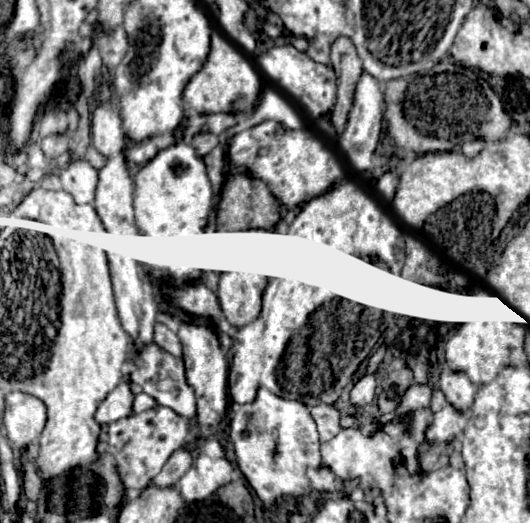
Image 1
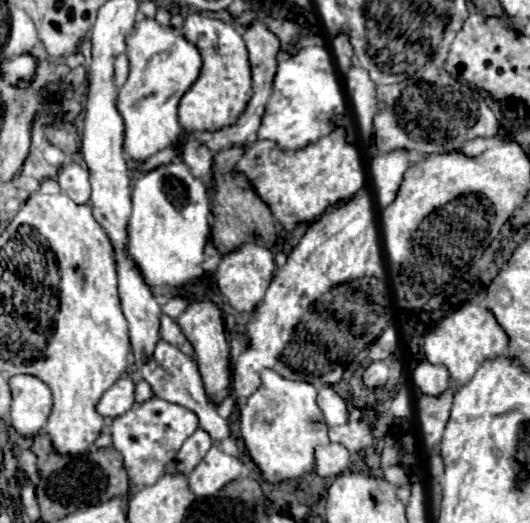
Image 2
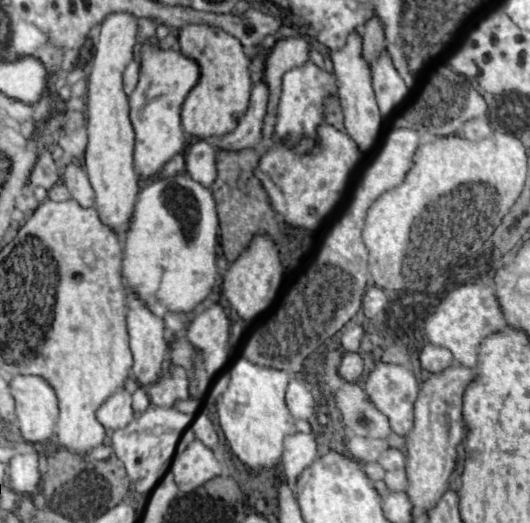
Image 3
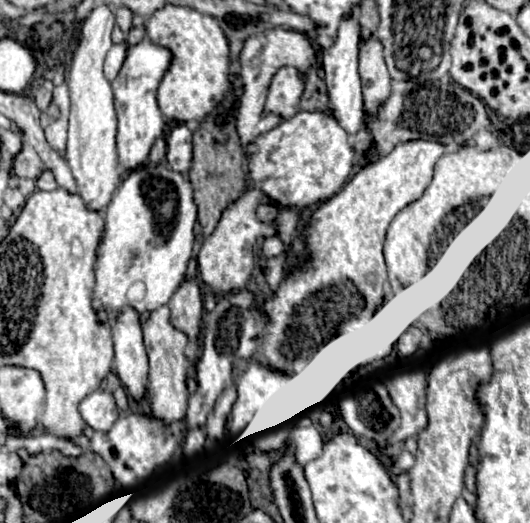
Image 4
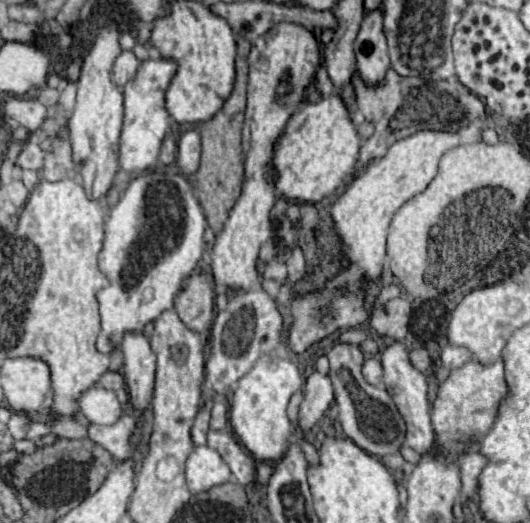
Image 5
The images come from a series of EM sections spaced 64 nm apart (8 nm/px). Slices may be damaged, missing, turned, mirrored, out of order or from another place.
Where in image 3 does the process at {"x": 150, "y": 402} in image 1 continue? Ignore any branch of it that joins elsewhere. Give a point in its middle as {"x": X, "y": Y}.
{"x": 141, "y": 401}

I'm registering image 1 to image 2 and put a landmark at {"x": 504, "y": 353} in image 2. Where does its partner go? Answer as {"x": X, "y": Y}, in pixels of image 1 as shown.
{"x": 526, "y": 351}

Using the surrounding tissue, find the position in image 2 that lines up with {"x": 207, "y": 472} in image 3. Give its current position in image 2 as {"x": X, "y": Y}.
{"x": 226, "y": 475}

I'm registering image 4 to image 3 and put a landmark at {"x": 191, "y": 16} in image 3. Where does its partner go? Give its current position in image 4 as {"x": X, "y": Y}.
{"x": 168, "y": 0}

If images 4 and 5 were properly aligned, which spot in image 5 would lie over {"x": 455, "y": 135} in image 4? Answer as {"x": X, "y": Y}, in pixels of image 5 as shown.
{"x": 458, "y": 131}

